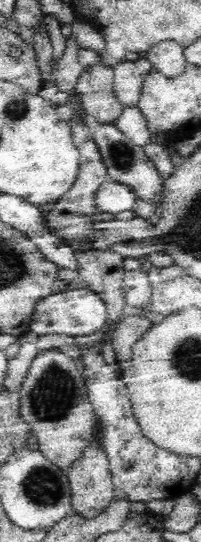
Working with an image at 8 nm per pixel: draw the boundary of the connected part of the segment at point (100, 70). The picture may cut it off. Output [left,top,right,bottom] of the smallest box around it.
[78,61,123,124]

